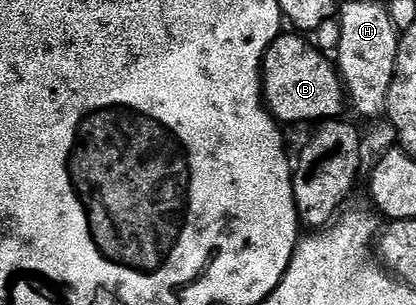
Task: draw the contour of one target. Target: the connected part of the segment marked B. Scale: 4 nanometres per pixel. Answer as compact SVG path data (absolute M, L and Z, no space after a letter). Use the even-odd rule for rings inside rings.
M283 32L266 49L262 58L262 101L275 122L298 126L301 122L321 124L338 120L347 113L346 88L337 65L330 62L298 32Z

